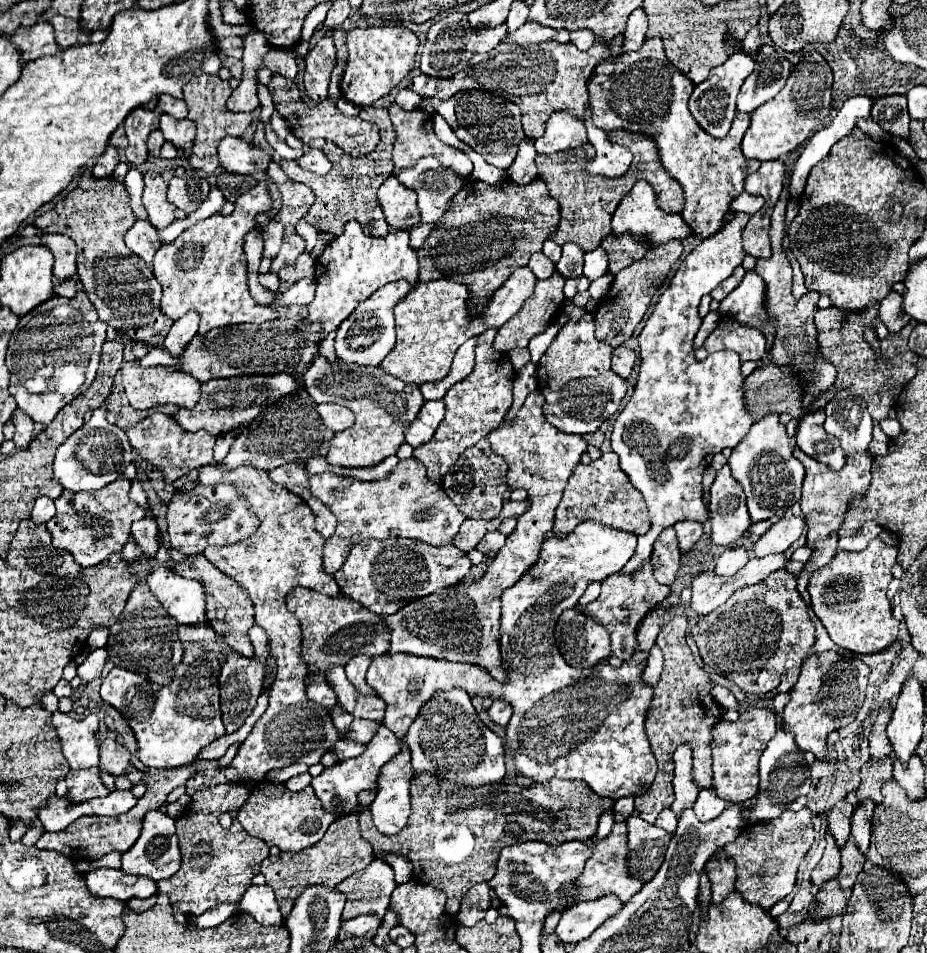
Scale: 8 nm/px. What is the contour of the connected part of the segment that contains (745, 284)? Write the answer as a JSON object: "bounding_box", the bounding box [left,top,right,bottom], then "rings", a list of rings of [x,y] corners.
{"bounding_box":[720,272,776,348],"rings":[[[746,272],[740,286],[720,302],[720,312],[732,316],[740,324],[762,330],[766,348],[772,348],[776,334],[776,320],[764,308],[764,280],[756,272]]]}

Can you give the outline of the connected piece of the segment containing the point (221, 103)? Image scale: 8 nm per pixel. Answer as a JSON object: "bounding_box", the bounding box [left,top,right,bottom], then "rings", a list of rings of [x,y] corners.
{"bounding_box":[184,76,252,172],"rings":[[[198,76],[196,80],[190,80],[184,86],[184,100],[188,104],[188,118],[196,122],[198,132],[196,132],[196,142],[194,142],[194,156],[190,158],[192,168],[202,170],[202,172],[214,172],[218,168],[216,162],[216,148],[222,138],[226,136],[242,136],[244,130],[250,126],[252,118],[250,114],[234,114],[226,110],[226,100],[232,94],[232,88],[226,80],[220,76]]]}

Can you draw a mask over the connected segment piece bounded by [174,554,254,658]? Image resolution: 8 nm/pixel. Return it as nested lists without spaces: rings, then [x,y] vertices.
[[[202,554],[190,556],[184,562],[178,562],[174,566],[174,572],[184,576],[184,578],[194,578],[204,586],[204,590],[206,590],[206,616],[208,616],[212,628],[222,632],[224,642],[230,648],[234,648],[238,654],[242,654],[246,658],[252,658],[254,656],[254,646],[252,646],[252,642],[248,638],[248,630],[254,626],[254,620],[252,620],[254,608],[252,608],[252,602],[248,600],[248,592],[244,592],[244,588],[240,588],[240,584],[236,584],[230,576],[220,572]]]

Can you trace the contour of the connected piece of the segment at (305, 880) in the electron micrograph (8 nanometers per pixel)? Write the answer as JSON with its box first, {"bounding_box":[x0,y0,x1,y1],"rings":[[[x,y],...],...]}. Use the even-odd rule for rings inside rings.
{"bounding_box":[260,814,372,916],"rings":[[[348,814],[348,816],[342,816],[340,820],[336,820],[318,844],[314,844],[310,848],[304,848],[298,854],[280,852],[278,856],[268,856],[260,864],[260,868],[262,868],[260,872],[264,874],[266,884],[274,890],[276,900],[280,904],[280,912],[284,916],[288,916],[296,898],[300,896],[300,892],[304,888],[314,886],[314,884],[334,888],[338,882],[342,882],[350,874],[358,872],[360,868],[366,868],[368,862],[372,862],[372,846],[360,836],[358,816]]]}

